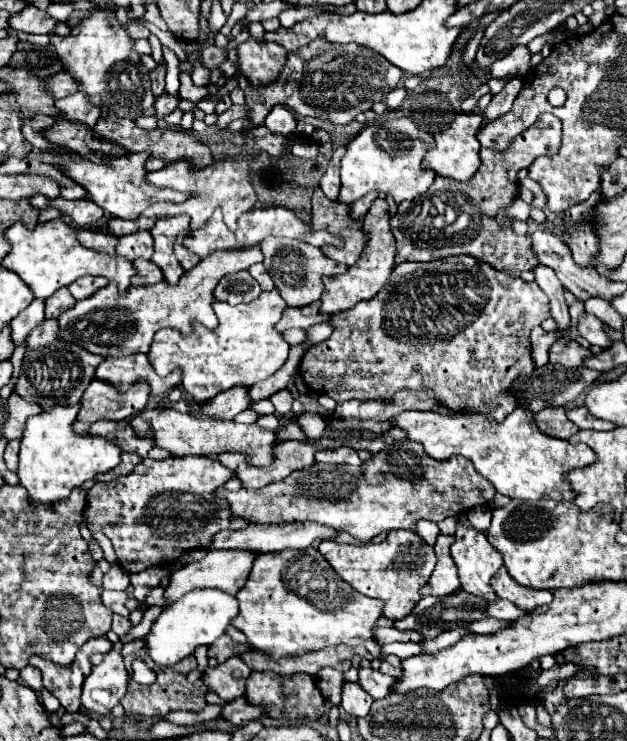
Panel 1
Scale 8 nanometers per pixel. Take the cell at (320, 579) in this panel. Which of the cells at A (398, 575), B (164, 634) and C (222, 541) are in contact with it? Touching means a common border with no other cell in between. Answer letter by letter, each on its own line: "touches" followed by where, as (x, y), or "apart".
A: touches (348, 582)
B: touches (237, 608)
C: touches (283, 550)

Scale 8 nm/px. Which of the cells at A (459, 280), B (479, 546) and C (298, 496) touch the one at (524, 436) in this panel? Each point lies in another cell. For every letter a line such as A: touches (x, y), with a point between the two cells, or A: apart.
A: touches (483, 415)
B: apart
C: touches (450, 457)

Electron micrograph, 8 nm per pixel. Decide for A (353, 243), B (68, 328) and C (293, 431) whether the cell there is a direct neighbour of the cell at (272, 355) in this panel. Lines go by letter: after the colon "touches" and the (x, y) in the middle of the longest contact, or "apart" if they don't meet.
A: apart
B: touches (172, 328)
C: apart

